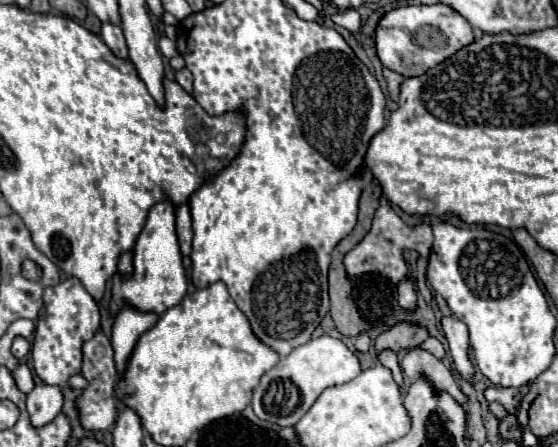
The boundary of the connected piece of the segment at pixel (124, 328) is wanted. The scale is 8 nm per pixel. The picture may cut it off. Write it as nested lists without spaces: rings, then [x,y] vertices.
[[[123,307],[123,311],[117,315],[115,323],[113,323],[113,335],[111,335],[111,343],[115,349],[115,363],[117,369],[123,371],[125,363],[137,343],[137,339],[151,329],[157,323],[157,315],[155,313],[141,313],[133,307]]]

